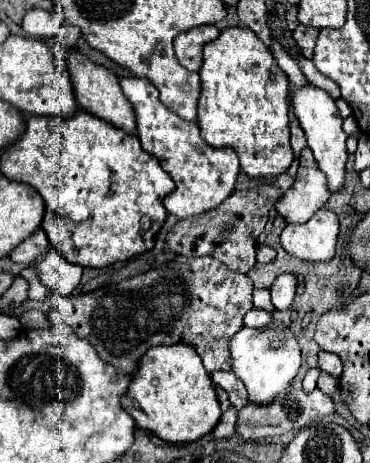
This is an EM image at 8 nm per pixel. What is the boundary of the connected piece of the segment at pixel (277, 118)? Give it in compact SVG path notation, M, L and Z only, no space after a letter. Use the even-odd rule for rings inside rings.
M247 27L223 29L219 39L211 41L203 49L203 69L199 71L203 87L199 97L197 123L201 137L211 147L231 147L239 153L241 169L251 177L277 177L289 169L295 155L289 145L289 79L279 69L271 51L263 41Z

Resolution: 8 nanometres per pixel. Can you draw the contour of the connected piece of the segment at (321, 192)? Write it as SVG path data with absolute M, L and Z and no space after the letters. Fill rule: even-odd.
M309 149L301 153L299 161L299 175L293 187L285 191L285 195L275 203L275 211L287 223L309 221L319 209L325 207L327 199L331 197L327 193L327 179L323 173L319 173L319 169L315 169L315 161Z

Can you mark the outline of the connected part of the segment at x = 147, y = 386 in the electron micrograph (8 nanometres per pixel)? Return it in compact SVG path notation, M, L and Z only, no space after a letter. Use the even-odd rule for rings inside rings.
M159 345L151 347L133 375L123 407L135 419L137 427L155 433L169 443L193 443L209 435L221 419L221 407L217 401L211 375L205 371L201 357L191 345Z

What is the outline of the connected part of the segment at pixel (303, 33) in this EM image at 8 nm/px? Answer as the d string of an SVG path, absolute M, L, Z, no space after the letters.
M297 25L297 29L293 31L293 39L295 39L297 47L301 49L303 57L307 57L307 59L313 59L313 49L315 49L317 33L319 33L319 29L303 27L303 25Z

